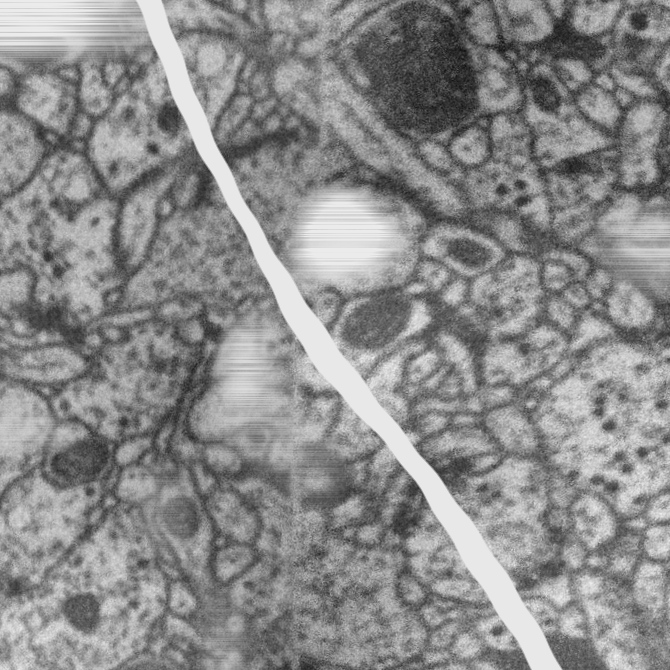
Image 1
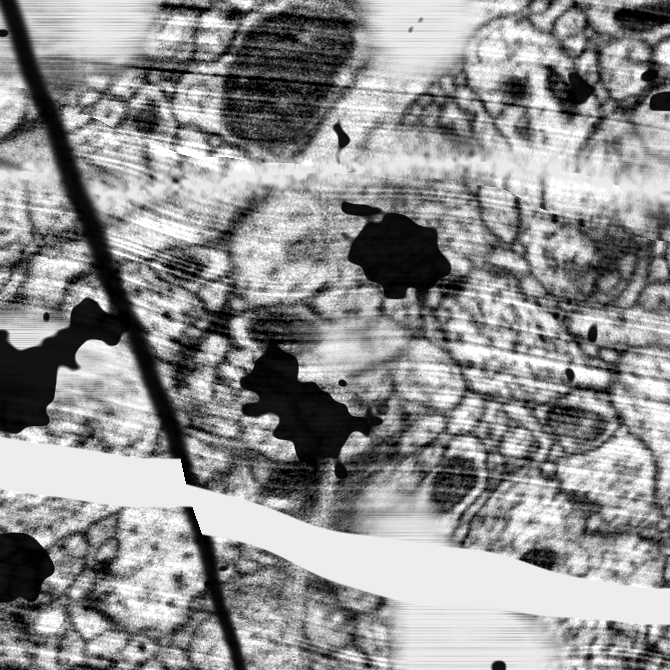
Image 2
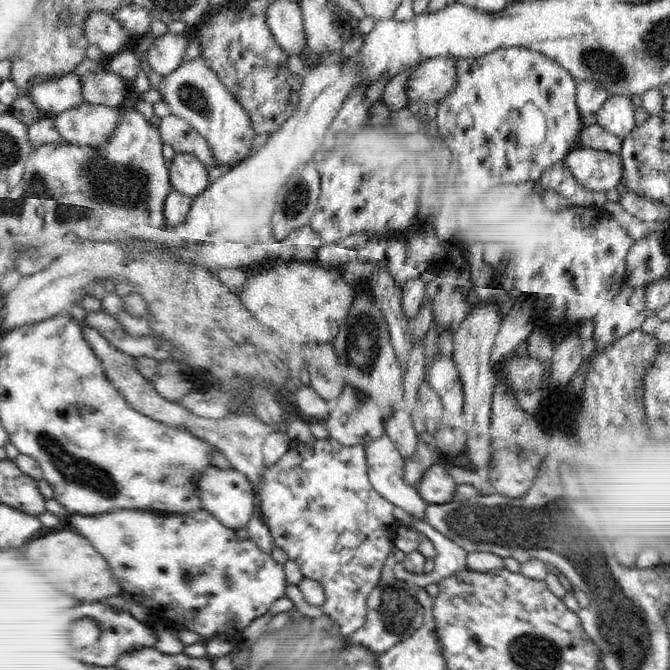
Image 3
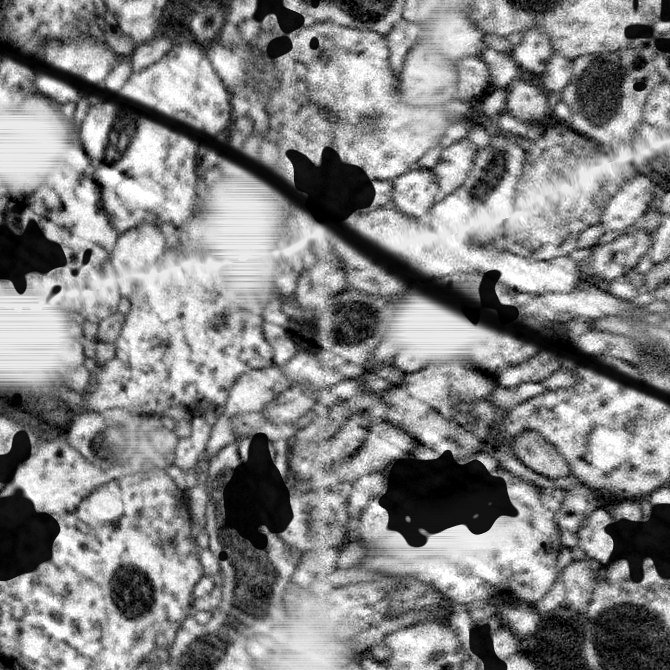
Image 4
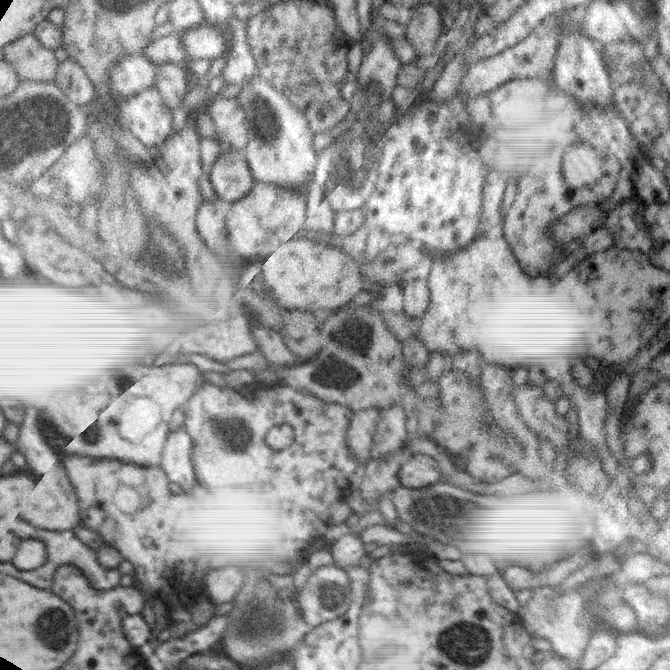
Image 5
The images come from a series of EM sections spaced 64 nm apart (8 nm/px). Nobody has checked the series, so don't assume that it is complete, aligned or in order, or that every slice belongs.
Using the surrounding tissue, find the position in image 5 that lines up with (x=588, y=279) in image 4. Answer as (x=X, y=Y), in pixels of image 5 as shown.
(x=389, y=88)

